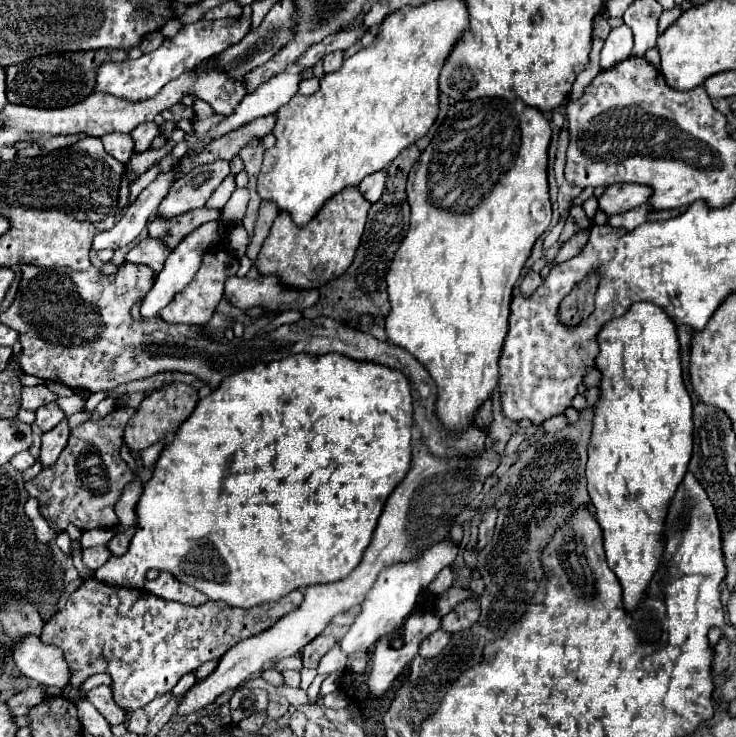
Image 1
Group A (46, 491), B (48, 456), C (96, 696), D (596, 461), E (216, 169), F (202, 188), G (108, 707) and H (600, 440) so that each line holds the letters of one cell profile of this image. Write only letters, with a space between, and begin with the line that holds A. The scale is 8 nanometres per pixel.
A
B
C G
D H
E F

